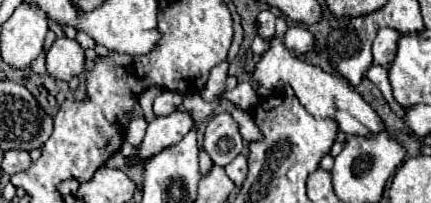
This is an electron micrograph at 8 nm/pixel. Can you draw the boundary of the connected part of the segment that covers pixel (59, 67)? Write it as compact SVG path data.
M59 37L47 51L47 75L59 81L69 81L85 69L85 53L75 39Z

